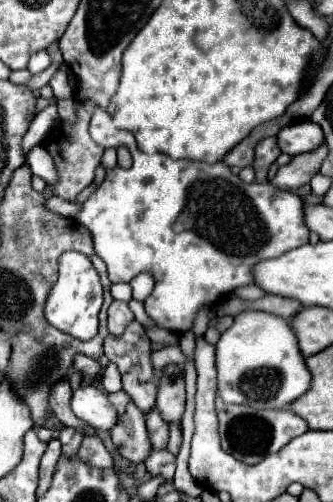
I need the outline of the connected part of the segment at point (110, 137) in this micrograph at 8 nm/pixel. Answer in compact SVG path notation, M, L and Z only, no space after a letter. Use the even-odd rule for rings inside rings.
M96 107L92 115L90 135L102 147L128 147L132 153L132 167L114 167L108 171L104 183L88 197L86 203L82 203L74 221L92 233L96 253L108 265L112 283L130 283L138 273L152 273L156 285L150 297L146 297L144 307L150 319L168 331L192 331L194 319L204 305L212 307L228 297L236 287L254 285L252 269L256 263L280 257L282 253L308 243L310 231L302 221L302 199L288 199L288 191L276 189L270 183L264 183L264 187L260 183L246 185L238 175L234 175L234 187L220 187L232 185L232 171L224 163L208 165L188 159L174 161L162 153L140 153L134 135L110 125L110 115L100 107ZM262 189L264 203L258 203Z

